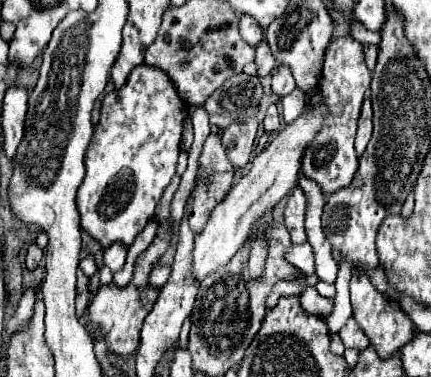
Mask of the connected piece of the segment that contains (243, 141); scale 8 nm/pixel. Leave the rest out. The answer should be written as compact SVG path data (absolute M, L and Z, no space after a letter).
M248 119L242 125L230 125L228 129L224 129L222 145L224 145L226 155L228 155L232 165L244 167L250 161L256 131L258 131L258 121L256 119Z

